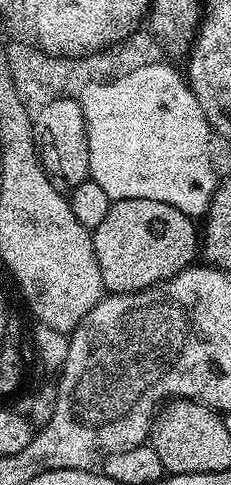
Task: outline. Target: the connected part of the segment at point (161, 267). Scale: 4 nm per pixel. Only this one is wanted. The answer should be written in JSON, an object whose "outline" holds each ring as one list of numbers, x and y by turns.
{"outline":[[159,199,112,202,103,223,92,230,102,286,110,294,141,293,190,268,193,256,199,253,199,229,193,225,194,218,171,207,171,203,159,203]]}

